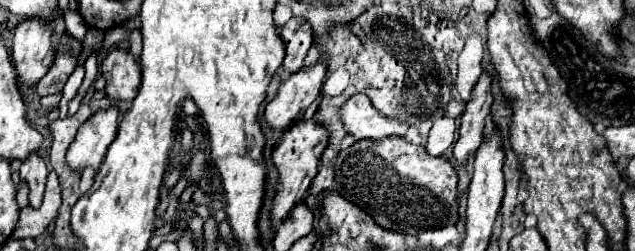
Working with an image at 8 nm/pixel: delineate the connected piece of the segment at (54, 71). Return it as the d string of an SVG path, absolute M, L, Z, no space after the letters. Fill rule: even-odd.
M72 41L70 43L70 55L58 55L54 65L50 67L50 71L46 73L46 77L36 85L36 93L40 97L46 97L46 95L52 95L52 93L60 93L68 75L74 71L76 67L76 59L82 51L82 45L78 41Z

